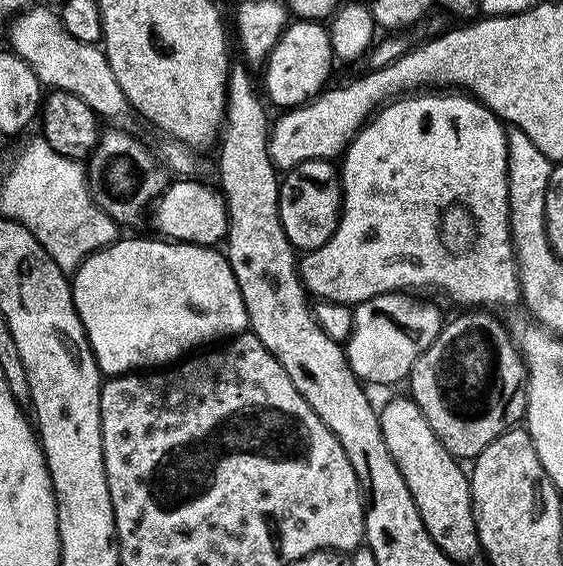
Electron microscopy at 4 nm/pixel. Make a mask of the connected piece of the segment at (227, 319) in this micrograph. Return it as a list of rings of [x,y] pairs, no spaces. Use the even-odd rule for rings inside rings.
[[[117,239],[107,248],[84,259],[71,277],[72,297],[78,318],[92,347],[96,365],[105,377],[126,376],[141,370],[175,365],[193,350],[211,345],[208,344],[211,340],[220,342],[239,336],[248,328],[242,290],[238,290],[234,270],[230,270],[228,257],[223,251],[212,246],[155,239]]]

